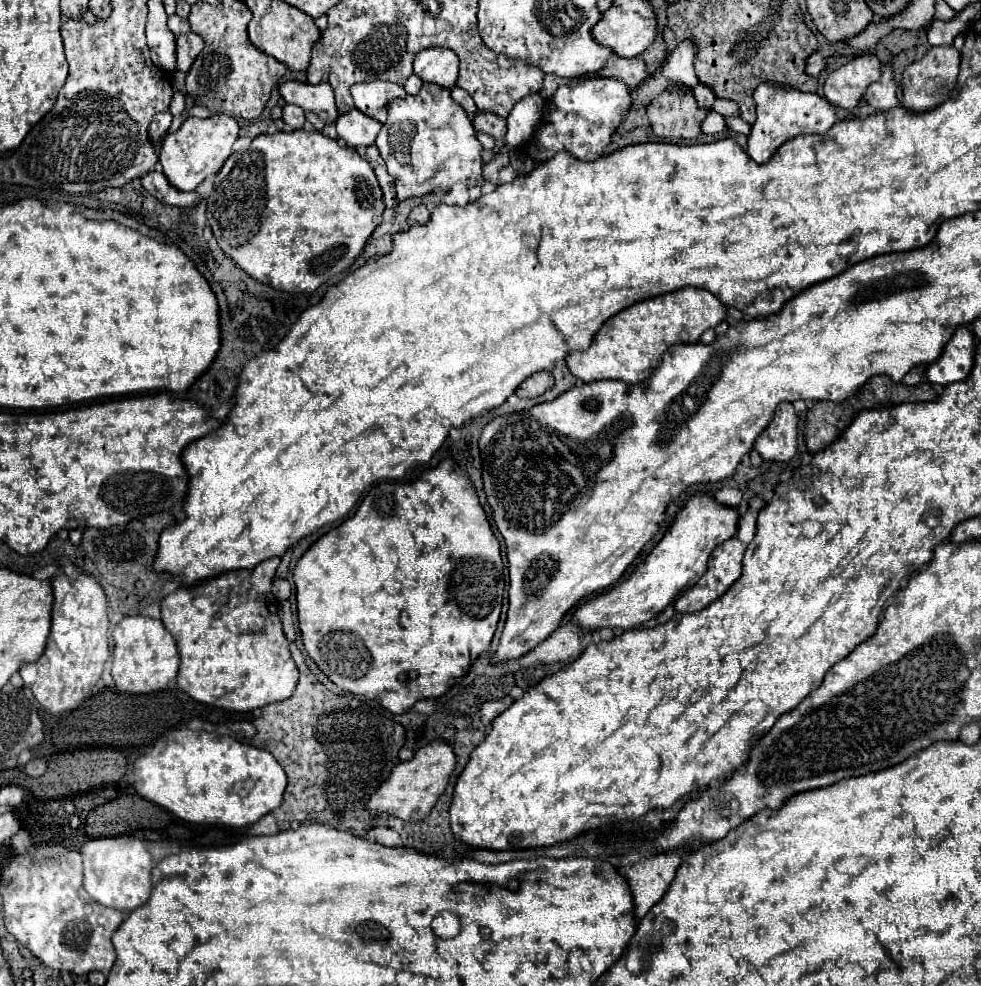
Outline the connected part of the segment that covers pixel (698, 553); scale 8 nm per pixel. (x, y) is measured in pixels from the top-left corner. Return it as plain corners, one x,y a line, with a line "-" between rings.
707,495
691,497
675,516
671,531
663,535
659,545
647,555
645,563
639,569
635,569
633,575
621,585
611,587
611,591
603,593
601,597
593,597
587,603
583,603
575,611
573,621
583,629
633,629
635,625
649,621
653,615
669,607
683,589
695,585
701,579
701,575
707,571
711,551
727,539
735,537
737,523
739,511
735,507
721,505

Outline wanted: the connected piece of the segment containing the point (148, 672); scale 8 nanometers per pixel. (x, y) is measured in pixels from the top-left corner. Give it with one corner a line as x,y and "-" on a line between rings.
145,615
125,617
113,631
113,679
121,693
155,693
163,691
169,681
177,677
179,671
179,651
177,643
159,619

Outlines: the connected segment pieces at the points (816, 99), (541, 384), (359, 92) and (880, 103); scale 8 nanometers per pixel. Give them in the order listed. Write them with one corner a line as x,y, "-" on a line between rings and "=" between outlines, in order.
763,83
755,89
755,105
757,105
757,121
751,127
749,141
747,141
747,155
757,161
765,163
771,159
771,155
789,139
797,135
809,135
809,133
825,133
831,129
835,119
835,109
829,105
823,97
817,93
803,93
797,89
777,87
771,83
=
539,371
539,373
533,373
531,377
527,377
527,381
523,381
519,385
515,395
519,395
519,397
539,397
551,387
553,387
553,375
549,371
=
371,81
371,83
359,83
351,87
351,95
355,101
355,107
377,119
379,123
385,123
387,119
387,111
385,105
395,99
395,97
405,97
405,89
401,85
393,85
389,81
=
885,61
879,81
873,83
867,89
865,99
867,99
867,103
873,111
877,111
877,113
879,111
889,111
895,105
899,105
899,99
897,99
895,91
897,91
897,83
895,83
895,77
893,77
893,65

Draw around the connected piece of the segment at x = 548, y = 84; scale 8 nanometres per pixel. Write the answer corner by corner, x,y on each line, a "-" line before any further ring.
545,75
543,79
543,89
539,91
543,99
551,99
551,95
555,93
555,89
561,85
561,79
559,77
551,77
551,75

